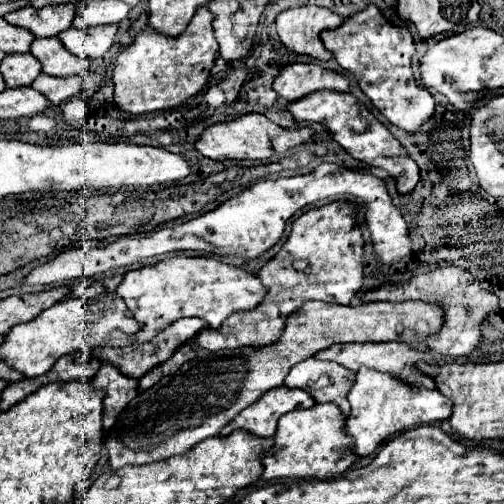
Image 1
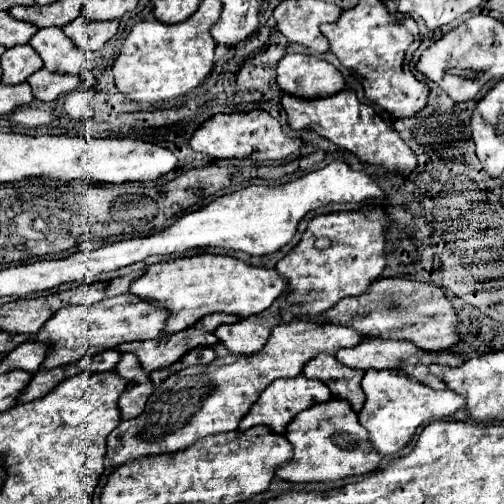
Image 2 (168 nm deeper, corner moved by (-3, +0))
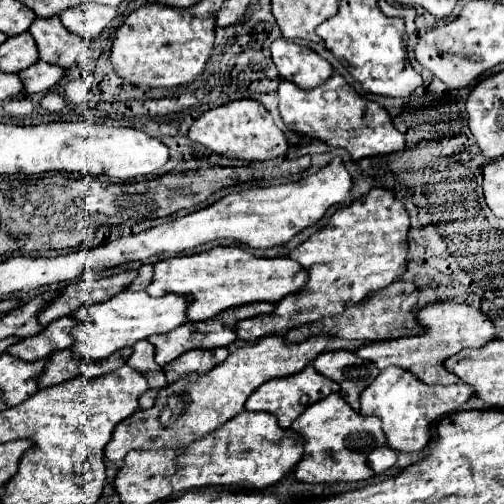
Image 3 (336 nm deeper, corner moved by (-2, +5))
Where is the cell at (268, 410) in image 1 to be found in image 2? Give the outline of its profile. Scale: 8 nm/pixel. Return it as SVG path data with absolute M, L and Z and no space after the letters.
M296 376L296 378L290 378L290 380L276 380L272 382L258 398L256 404L252 406L250 411L242 418L240 422L240 430L248 430L256 424L264 424L268 426L272 432L278 432L278 434L284 434L286 432L286 426L288 422L302 410L314 406L314 404L320 404L320 402L328 402L332 396L330 396L330 390L324 382L320 380L308 380L304 376Z

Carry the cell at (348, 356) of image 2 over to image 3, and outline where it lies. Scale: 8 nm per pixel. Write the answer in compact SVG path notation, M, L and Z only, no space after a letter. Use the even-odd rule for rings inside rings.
M443 301L427 303L423 307L423 311L427 313L427 315L423 315L423 321L427 319L427 323L423 323L423 327L425 327L423 335L417 335L417 337L399 337L395 341L369 343L369 345L361 347L357 351L357 355L361 359L373 361L379 369L385 369L389 365L399 365L399 367L411 371L413 375L417 375L417 379L421 379L427 385L453 385L453 383L459 383L459 379L455 379L455 375L451 375L443 367L443 363L451 355L459 353L461 349L481 347L487 341L495 339L497 337L495 325L491 323L491 319L483 311L473 309L471 305L465 305L465 303L455 303L455 301L449 301L449 303L443 303ZM443 305L445 305L445 311L447 311L447 305L449 305L449 315L447 317L441 317L437 313L433 315L433 311L437 311L437 309L439 309L439 313L443 313Z

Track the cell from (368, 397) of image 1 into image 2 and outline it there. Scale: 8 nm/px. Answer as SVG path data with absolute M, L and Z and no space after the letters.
M366 370L362 378L362 390L366 394L366 402L358 412L360 424L368 430L368 440L376 448L378 454L394 454L402 446L410 442L416 434L418 426L428 422L430 418L452 416L456 410L464 406L464 398L452 390L432 390L412 378L408 378L400 370Z

